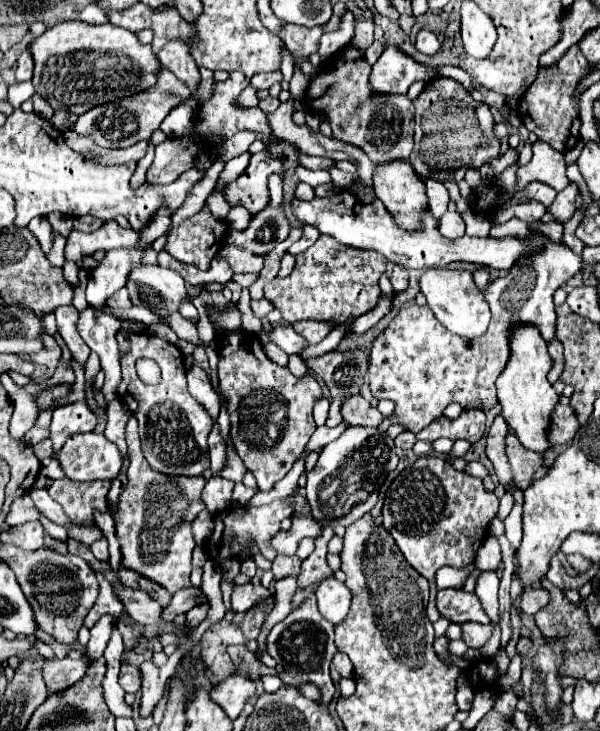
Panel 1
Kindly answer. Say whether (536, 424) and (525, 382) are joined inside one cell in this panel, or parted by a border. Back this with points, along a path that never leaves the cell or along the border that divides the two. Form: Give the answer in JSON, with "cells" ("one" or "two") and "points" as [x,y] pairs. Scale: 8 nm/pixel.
{"cells":"one","points":[[529,403]]}

